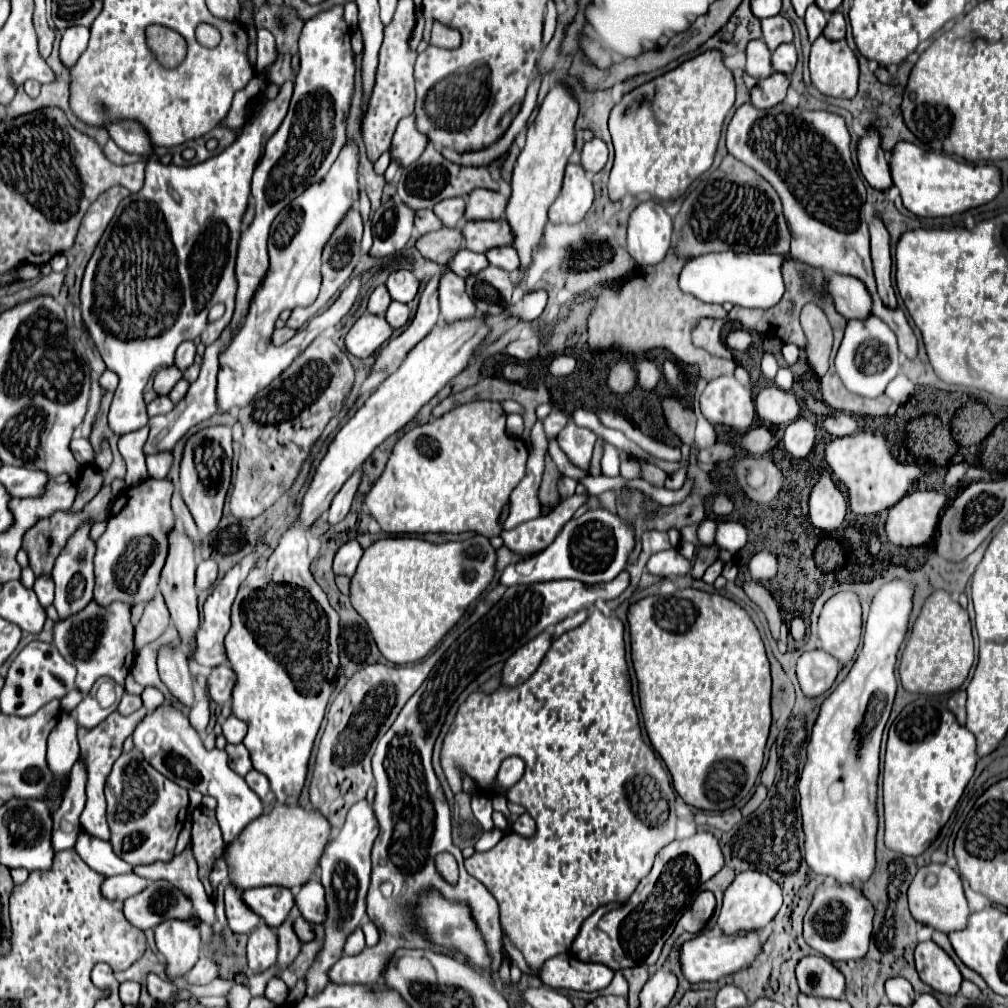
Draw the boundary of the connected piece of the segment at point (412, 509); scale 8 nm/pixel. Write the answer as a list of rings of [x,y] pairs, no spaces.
[[[468,402],[468,404],[462,404],[450,412],[446,412],[444,416],[440,418],[434,418],[432,422],[426,422],[422,426],[416,426],[412,430],[408,430],[394,446],[390,458],[388,458],[388,464],[382,472],[382,476],[372,484],[370,492],[366,494],[364,498],[364,504],[370,512],[372,518],[376,518],[376,522],[380,524],[380,528],[388,534],[426,534],[426,532],[452,532],[452,534],[460,534],[460,532],[478,532],[486,538],[492,538],[492,536],[498,536],[502,526],[498,524],[498,516],[504,508],[504,504],[508,502],[508,496],[512,494],[512,490],[518,486],[518,482],[522,480],[522,477],[526,473],[526,460],[528,460],[528,448],[526,444],[520,440],[520,438],[512,438],[506,434],[506,428],[504,428],[504,422],[506,420],[506,414],[502,410],[502,406],[498,402]]]

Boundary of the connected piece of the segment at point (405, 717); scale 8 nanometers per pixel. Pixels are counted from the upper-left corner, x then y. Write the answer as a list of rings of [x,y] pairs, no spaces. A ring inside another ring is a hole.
[[[620,572],[612,582],[584,586],[576,580],[552,580],[552,582],[536,582],[536,584],[522,584],[510,586],[504,596],[480,618],[482,626],[470,626],[458,640],[448,648],[448,652],[440,658],[440,662],[432,668],[428,678],[422,686],[414,692],[414,696],[404,704],[396,722],[390,730],[380,738],[374,758],[372,758],[372,772],[376,780],[376,796],[374,796],[374,816],[378,820],[380,834],[372,848],[372,882],[368,890],[368,916],[380,932],[380,940],[372,948],[364,948],[356,956],[342,956],[330,970],[332,982],[360,982],[360,984],[376,984],[392,954],[398,948],[424,948],[434,950],[456,960],[468,964],[468,960],[444,946],[436,946],[428,942],[420,928],[416,926],[416,918],[412,908],[416,906],[416,894],[424,894],[428,890],[440,892],[450,902],[464,902],[468,904],[472,918],[476,920],[478,930],[484,936],[484,944],[490,956],[490,974],[498,974],[502,960],[508,956],[502,944],[502,930],[498,922],[498,906],[496,900],[488,894],[488,890],[476,882],[466,872],[462,851],[454,846],[452,839],[452,824],[450,824],[450,808],[446,796],[436,780],[432,770],[432,748],[434,740],[442,728],[448,708],[456,702],[460,692],[490,664],[504,662],[512,656],[522,644],[530,642],[544,630],[552,630],[560,620],[570,614],[576,614],[582,608],[590,608],[596,598],[612,600],[618,598],[628,586],[628,572]],[[440,852],[450,852],[458,860],[460,866],[460,882],[456,886],[446,884],[434,868],[434,856]],[[384,882],[392,884],[390,900],[382,896],[380,886]]]

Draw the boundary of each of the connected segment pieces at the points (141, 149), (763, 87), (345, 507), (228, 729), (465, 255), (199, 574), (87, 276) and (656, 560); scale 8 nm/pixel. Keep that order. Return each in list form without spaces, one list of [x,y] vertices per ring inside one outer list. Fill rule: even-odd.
[[[114,122],[108,124],[110,138],[126,152],[132,154],[152,154],[152,144],[138,122]]]
[[[774,72],[770,78],[758,80],[758,84],[750,90],[750,100],[760,110],[772,108],[772,106],[780,104],[786,98],[788,86],[790,86],[788,78],[780,72]]]
[[[356,470],[356,474],[352,474],[352,478],[348,478],[348,482],[342,486],[342,490],[334,496],[332,506],[330,506],[330,510],[328,510],[328,524],[338,524],[340,520],[344,520],[344,516],[346,516],[348,510],[350,510],[352,498],[354,498],[354,494],[356,494],[356,490],[358,490],[360,476],[362,476],[362,472]]]
[[[228,716],[228,718],[224,720],[224,724],[222,724],[222,734],[226,736],[226,740],[228,740],[230,744],[242,742],[242,740],[244,740],[244,730],[248,730],[246,724],[244,724],[240,718],[236,718],[236,716]]]
[[[460,248],[460,252],[456,252],[456,256],[448,262],[448,268],[462,278],[466,278],[468,274],[478,274],[486,266],[488,266],[488,260],[484,258],[484,254],[476,254],[464,248]]]
[[[204,560],[198,564],[196,570],[196,590],[206,590],[216,582],[218,576],[218,566],[212,560]]]
[[[284,82],[280,86],[280,92],[274,100],[266,102],[266,106],[262,108],[262,112],[256,116],[256,120],[248,126],[244,126],[242,134],[236,138],[236,142],[232,146],[228,146],[222,154],[218,156],[212,156],[210,160],[202,162],[202,164],[196,164],[196,166],[174,166],[170,163],[170,166],[164,166],[160,164],[160,160],[156,156],[150,156],[148,158],[148,166],[146,166],[146,182],[142,186],[140,192],[136,194],[130,194],[128,198],[124,198],[114,214],[114,218],[110,220],[106,232],[102,234],[88,266],[86,266],[86,272],[84,272],[84,280],[82,280],[82,292],[80,292],[80,310],[82,310],[82,320],[102,356],[102,360],[106,362],[108,370],[112,370],[114,374],[118,374],[120,378],[120,384],[114,392],[114,398],[112,400],[110,410],[108,413],[108,423],[110,428],[116,432],[116,434],[126,434],[126,432],[132,432],[136,428],[142,428],[144,424],[148,424],[148,415],[146,412],[146,403],[144,402],[143,392],[148,378],[152,376],[152,372],[160,370],[160,368],[168,368],[174,364],[174,352],[176,348],[184,342],[184,340],[194,340],[196,336],[200,336],[204,332],[204,328],[210,324],[208,322],[208,312],[214,304],[222,302],[226,306],[226,316],[232,318],[232,310],[234,310],[234,296],[236,296],[236,276],[234,276],[234,260],[236,260],[236,248],[238,248],[238,240],[240,240],[240,220],[242,220],[242,214],[246,212],[246,206],[248,206],[248,198],[250,198],[250,180],[252,180],[252,172],[260,160],[260,154],[262,154],[262,146],[264,146],[264,140],[268,140],[276,130],[278,126],[284,120],[286,116],[286,110],[288,110],[288,104],[290,104],[290,96],[292,96],[292,82]]]
[[[676,548],[656,552],[646,564],[648,572],[652,572],[654,576],[662,576],[662,578],[686,576],[690,572],[690,566],[692,566],[690,560],[686,560]]]

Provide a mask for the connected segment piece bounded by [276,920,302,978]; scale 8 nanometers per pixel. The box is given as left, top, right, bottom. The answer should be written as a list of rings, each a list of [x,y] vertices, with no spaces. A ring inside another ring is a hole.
[[[286,920],[284,924],[280,924],[276,928],[276,934],[278,934],[278,960],[276,960],[276,966],[278,966],[278,974],[276,978],[282,976],[282,972],[286,970],[286,966],[298,956],[300,952],[300,940],[296,938],[294,930],[292,930],[292,920]]]

